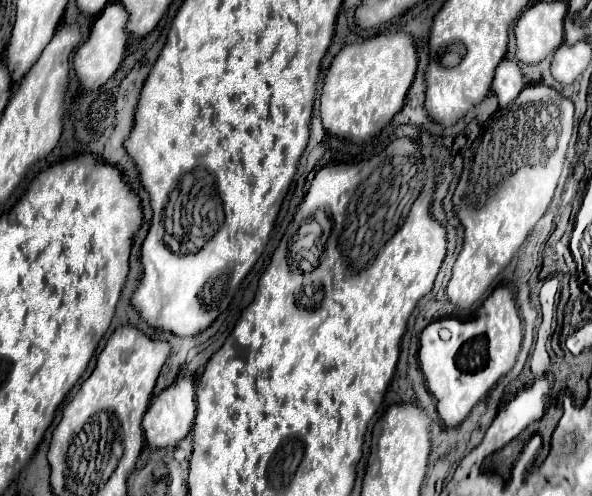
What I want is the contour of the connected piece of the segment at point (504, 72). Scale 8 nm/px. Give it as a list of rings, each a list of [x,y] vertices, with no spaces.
[[[503,58],[495,70],[495,80],[491,88],[499,98],[499,106],[501,108],[509,106],[517,98],[517,94],[525,88],[525,80],[519,64]]]

